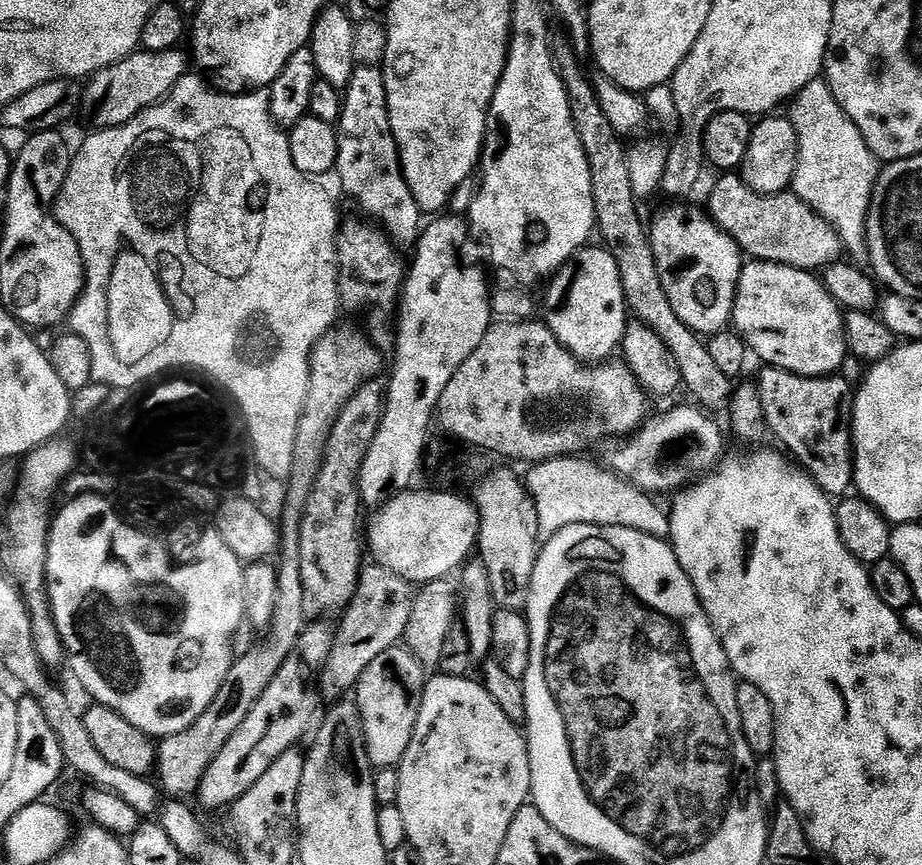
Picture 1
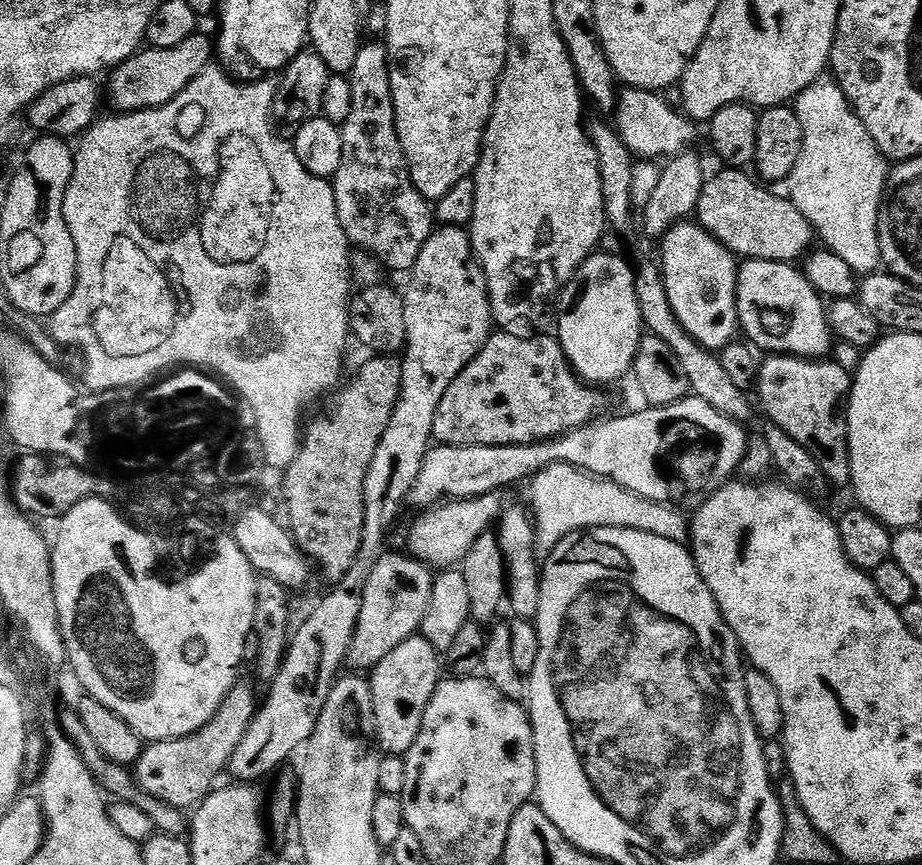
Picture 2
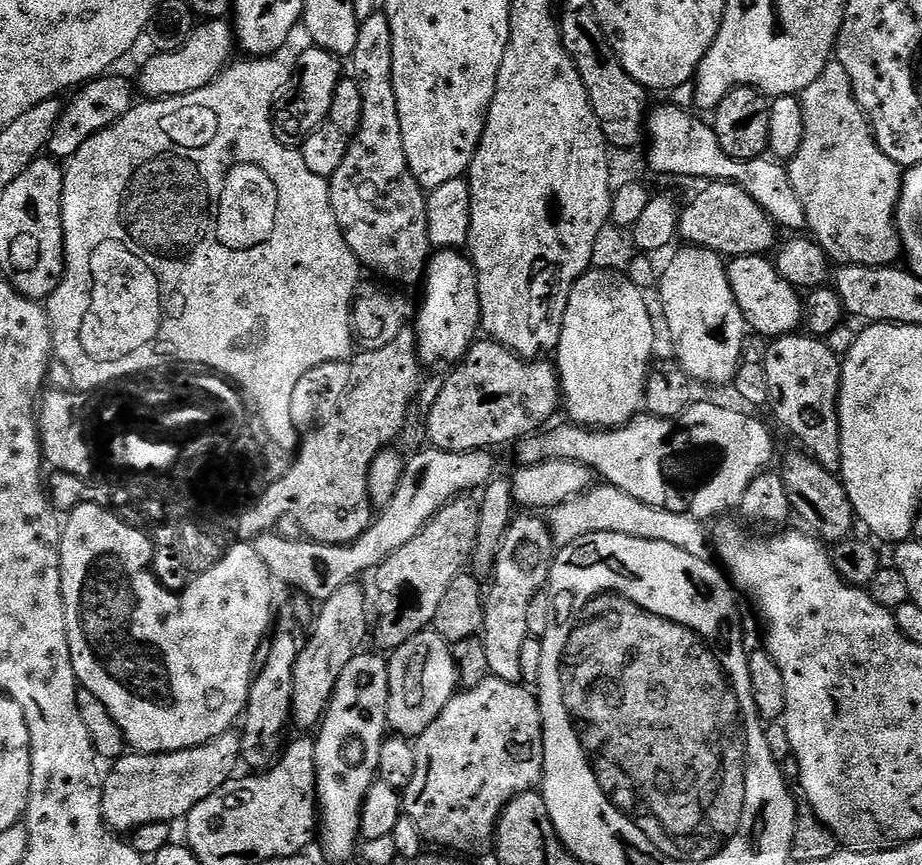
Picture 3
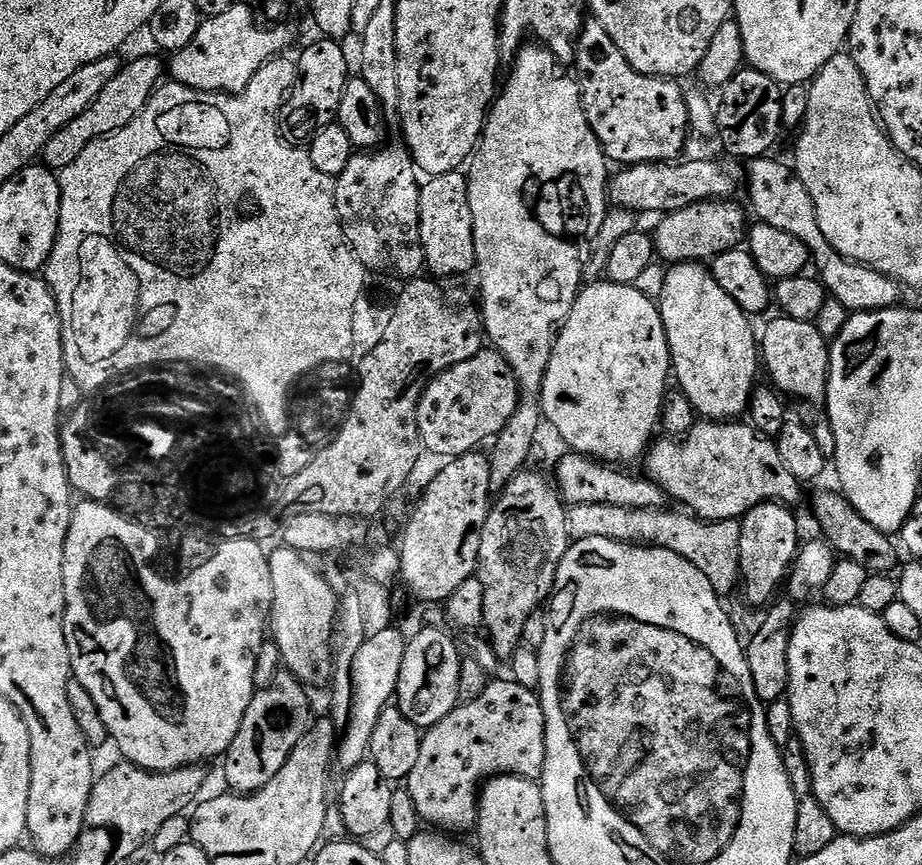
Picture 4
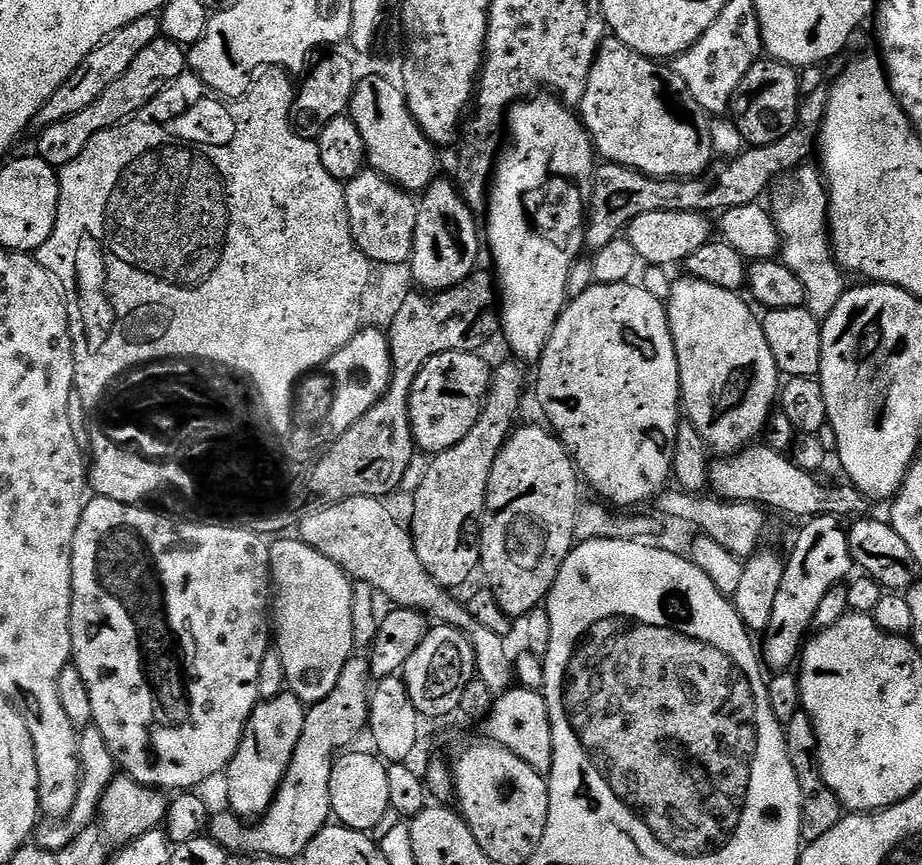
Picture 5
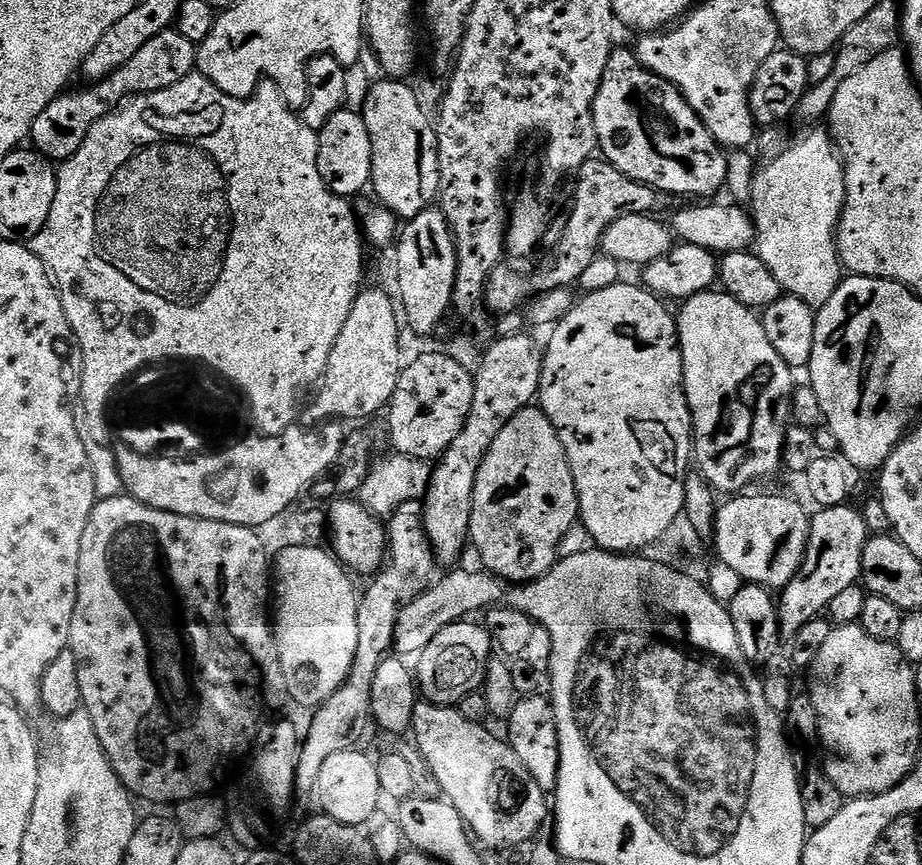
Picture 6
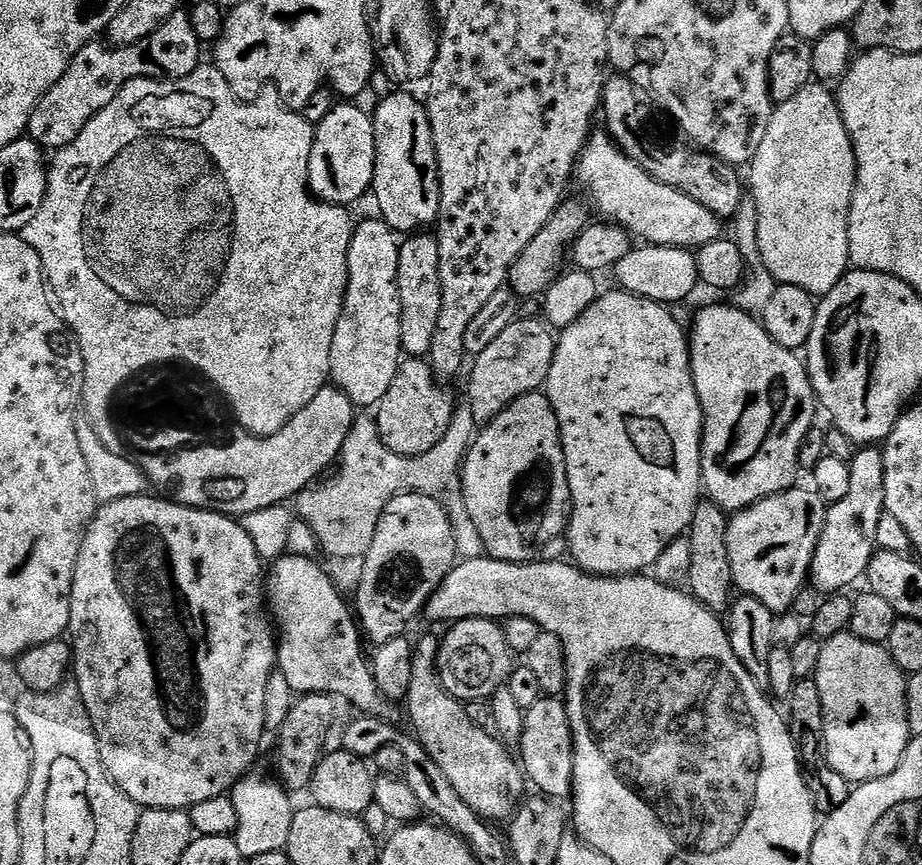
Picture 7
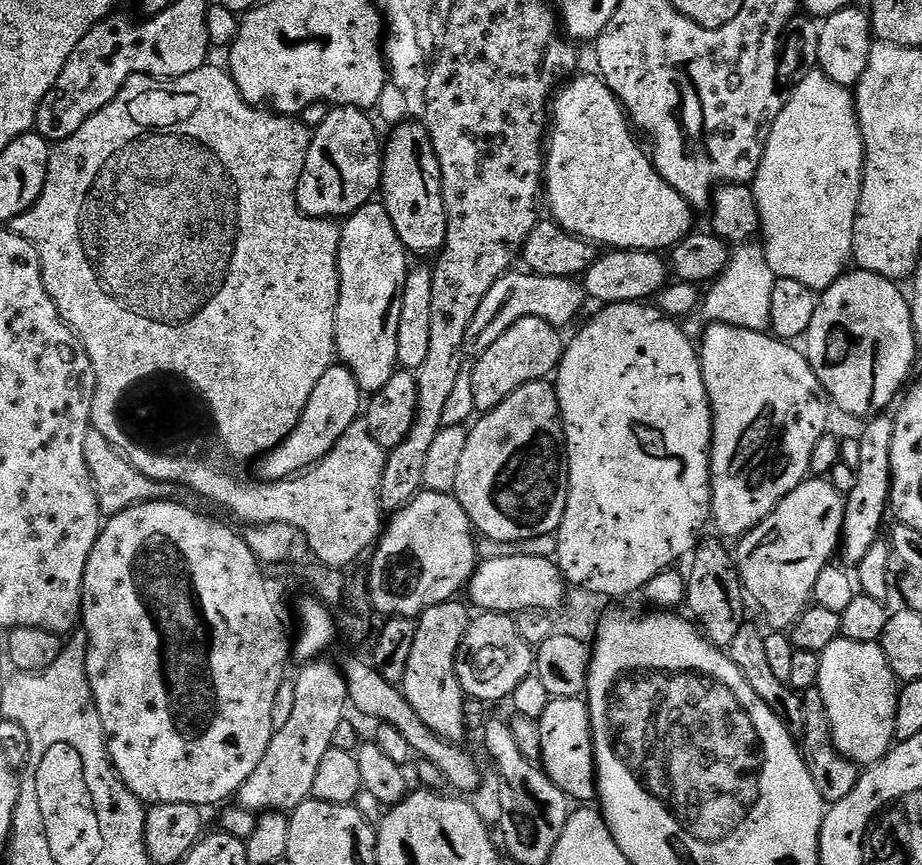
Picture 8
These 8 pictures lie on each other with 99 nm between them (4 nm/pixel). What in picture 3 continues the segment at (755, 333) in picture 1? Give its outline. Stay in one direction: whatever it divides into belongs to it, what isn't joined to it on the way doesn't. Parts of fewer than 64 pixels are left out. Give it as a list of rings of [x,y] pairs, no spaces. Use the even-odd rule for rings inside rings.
[[[738,256],[727,265],[734,298],[744,315],[745,325],[760,336],[775,338],[791,336],[801,327],[804,319],[802,296],[782,274],[775,263],[764,256]]]

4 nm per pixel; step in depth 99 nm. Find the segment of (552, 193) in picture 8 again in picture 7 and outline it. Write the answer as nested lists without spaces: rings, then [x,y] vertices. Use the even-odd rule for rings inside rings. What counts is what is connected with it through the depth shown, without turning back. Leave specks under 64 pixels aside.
[[[607,131],[599,132],[589,139],[574,176],[588,191],[591,207],[596,207],[605,221],[620,225],[633,237],[641,236],[644,244],[698,250],[706,246],[706,242],[721,239],[719,216],[685,192],[658,182],[649,172],[642,170],[638,162],[629,158]]]

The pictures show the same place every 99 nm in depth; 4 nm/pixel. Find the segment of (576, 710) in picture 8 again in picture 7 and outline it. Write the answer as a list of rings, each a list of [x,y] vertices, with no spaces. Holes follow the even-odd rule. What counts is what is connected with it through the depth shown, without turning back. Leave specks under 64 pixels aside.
[[[545,695],[534,702],[534,706],[526,709],[518,756],[527,779],[536,783],[535,791],[539,795],[556,802],[567,801],[571,797],[574,782],[574,738],[568,705],[563,699]]]

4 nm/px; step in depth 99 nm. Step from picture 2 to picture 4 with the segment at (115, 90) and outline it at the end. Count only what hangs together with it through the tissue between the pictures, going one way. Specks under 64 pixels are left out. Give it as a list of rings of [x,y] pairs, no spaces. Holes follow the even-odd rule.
[[[238,2],[234,6],[230,6],[230,10],[226,10],[222,14],[201,19],[198,34],[194,34],[194,39],[190,41],[190,46],[186,46],[182,51],[175,53],[175,55],[171,57],[172,64],[170,60],[170,76],[175,83],[186,86],[187,88],[193,88],[199,92],[226,92],[229,94],[235,94],[237,92],[241,92],[242,90],[246,90],[246,86],[250,82],[250,78],[254,78],[254,74],[258,74],[258,70],[265,62],[268,60],[275,60],[277,56],[281,55],[281,53],[285,51],[284,47],[286,47],[291,40],[291,34],[284,28],[263,28],[263,26],[256,21],[255,14],[252,13],[246,5],[244,5],[244,2]]]

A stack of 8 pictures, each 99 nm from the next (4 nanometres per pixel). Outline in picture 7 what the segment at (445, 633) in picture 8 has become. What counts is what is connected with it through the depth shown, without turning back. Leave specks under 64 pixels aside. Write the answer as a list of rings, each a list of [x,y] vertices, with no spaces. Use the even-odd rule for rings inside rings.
[[[424,636],[420,640],[420,644],[418,640],[412,654],[414,674],[410,674],[410,690],[406,697],[408,716],[412,719],[413,726],[416,727],[414,736],[450,778],[450,783],[458,790],[462,800],[472,807],[477,815],[488,822],[493,822],[493,820],[511,821],[526,796],[526,792],[524,792],[526,772],[521,761],[513,753],[512,757],[508,753],[511,751],[489,729],[475,725],[468,717],[467,707],[448,693],[440,677],[440,668],[436,665],[438,657],[440,657],[440,640],[437,637]]]

